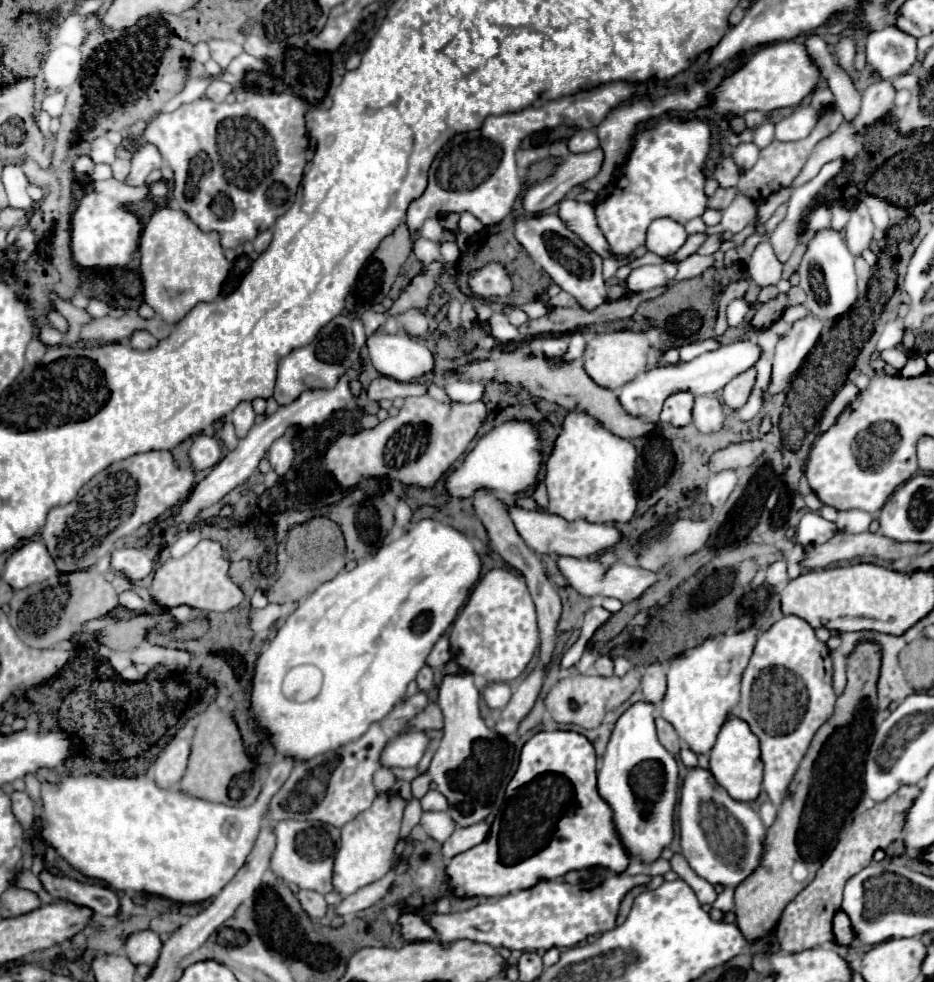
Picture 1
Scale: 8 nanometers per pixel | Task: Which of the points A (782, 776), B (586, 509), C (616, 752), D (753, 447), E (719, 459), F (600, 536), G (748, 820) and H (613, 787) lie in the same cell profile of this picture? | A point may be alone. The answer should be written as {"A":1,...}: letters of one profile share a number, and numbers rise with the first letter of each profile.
{"A":1,"B":2,"C":3,"D":4,"E":4,"F":5,"G":6,"H":3}

